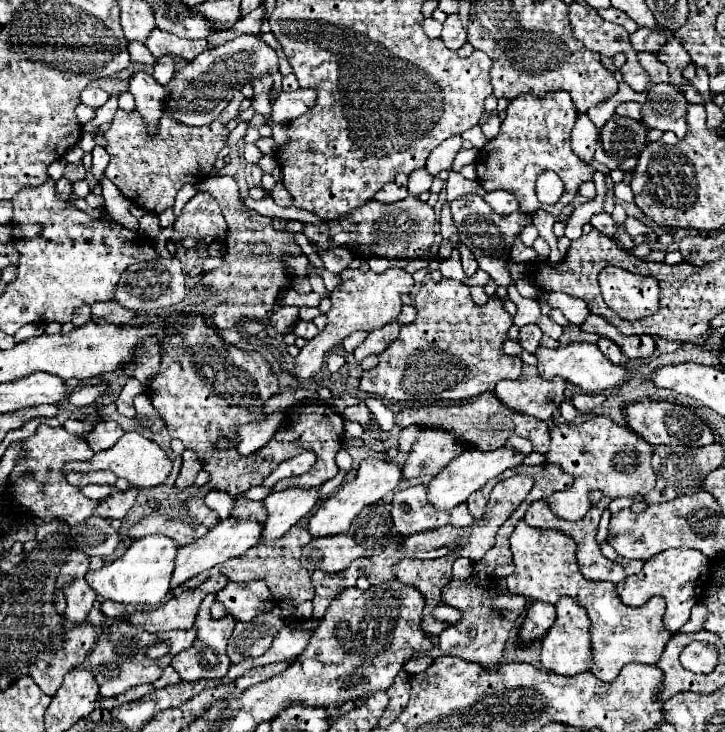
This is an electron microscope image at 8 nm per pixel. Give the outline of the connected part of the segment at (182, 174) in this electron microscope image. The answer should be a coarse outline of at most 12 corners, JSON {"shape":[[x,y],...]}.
{"shape":[[118,110],[106,176],[162,214],[224,148],[224,118],[192,128],[164,110],[148,136]]}

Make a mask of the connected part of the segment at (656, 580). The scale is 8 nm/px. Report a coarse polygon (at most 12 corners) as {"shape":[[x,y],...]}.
{"shape":[[668,548],[616,584],[626,606],[664,596],[674,634],[702,598],[708,558]]}

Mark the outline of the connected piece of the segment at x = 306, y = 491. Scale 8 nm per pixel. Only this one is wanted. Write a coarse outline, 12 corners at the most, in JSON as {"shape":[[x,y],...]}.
{"shape":[[286,488],[264,500],[262,540],[276,540],[320,500],[320,488]]}

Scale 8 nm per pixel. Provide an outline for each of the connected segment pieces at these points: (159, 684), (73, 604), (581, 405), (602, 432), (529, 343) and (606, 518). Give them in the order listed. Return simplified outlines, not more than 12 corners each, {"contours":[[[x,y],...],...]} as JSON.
{"contours":[[[166,666],[154,688],[164,688],[180,682],[178,672]],[[84,578],[66,584],[66,620],[86,622],[96,592]],[[590,394],[574,396],[572,404],[580,414],[594,410],[596,400]],[[606,416],[550,430],[546,460],[574,476],[546,499],[582,520],[588,492],[614,500],[656,484],[654,448]],[[536,324],[520,328],[518,342],[526,352],[536,352],[542,330]],[[605,509],[596,537],[599,546],[607,540],[610,517]]]}

